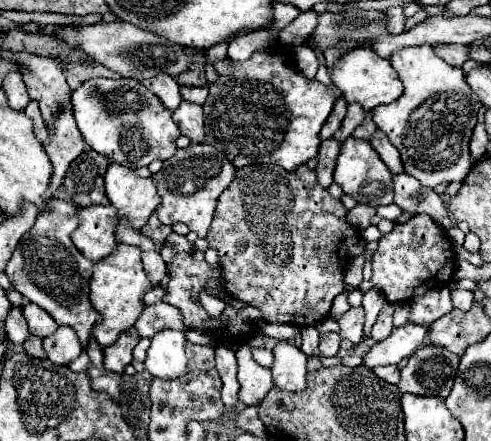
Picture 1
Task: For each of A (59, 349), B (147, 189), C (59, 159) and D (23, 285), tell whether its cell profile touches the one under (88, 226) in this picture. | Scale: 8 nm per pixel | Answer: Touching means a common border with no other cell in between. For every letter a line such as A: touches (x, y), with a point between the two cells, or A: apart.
A: apart
B: touches (116, 209)
C: apart
D: touches (74, 243)

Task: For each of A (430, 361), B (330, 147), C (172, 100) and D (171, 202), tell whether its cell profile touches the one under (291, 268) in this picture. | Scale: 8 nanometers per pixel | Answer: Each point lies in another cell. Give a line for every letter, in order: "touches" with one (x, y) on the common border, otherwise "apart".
A: apart
B: touches (318, 181)
C: apart
D: touches (217, 202)

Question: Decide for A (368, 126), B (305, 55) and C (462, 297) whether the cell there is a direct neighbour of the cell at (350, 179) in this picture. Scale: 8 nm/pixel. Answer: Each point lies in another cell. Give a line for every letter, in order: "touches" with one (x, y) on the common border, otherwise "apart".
A: touches (360, 138)
B: apart
C: apart

